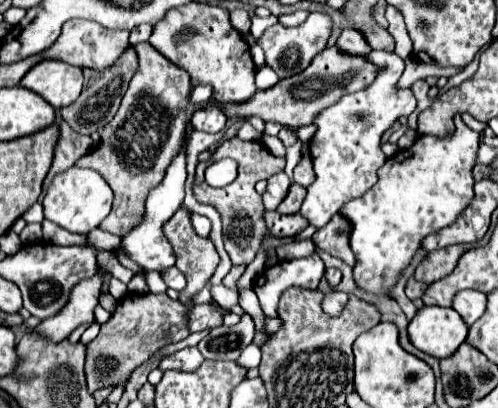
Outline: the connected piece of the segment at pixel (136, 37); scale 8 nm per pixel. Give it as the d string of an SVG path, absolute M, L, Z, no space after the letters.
M143 24L143 26L139 26L139 28L133 28L133 30L131 30L131 38L129 38L129 42L131 42L131 44L147 42L149 36L151 36L151 30L153 30L151 24Z

